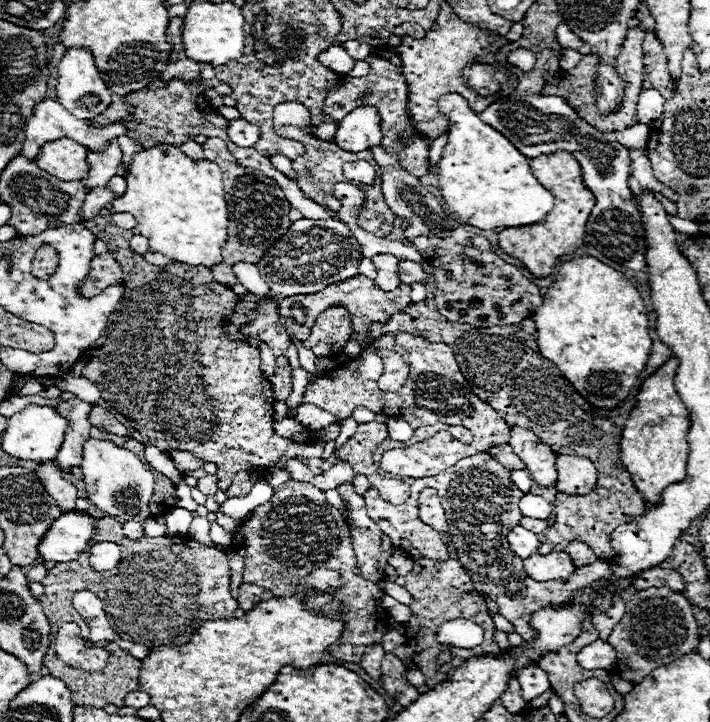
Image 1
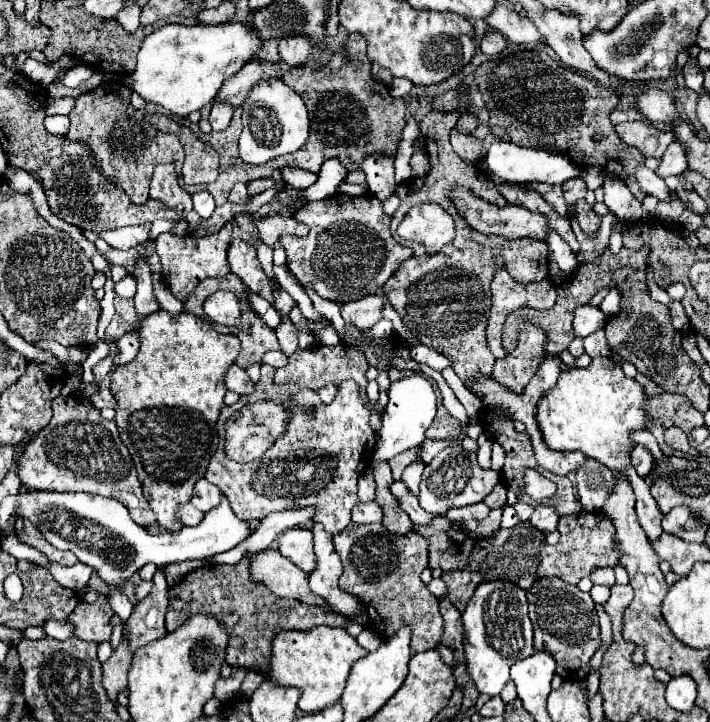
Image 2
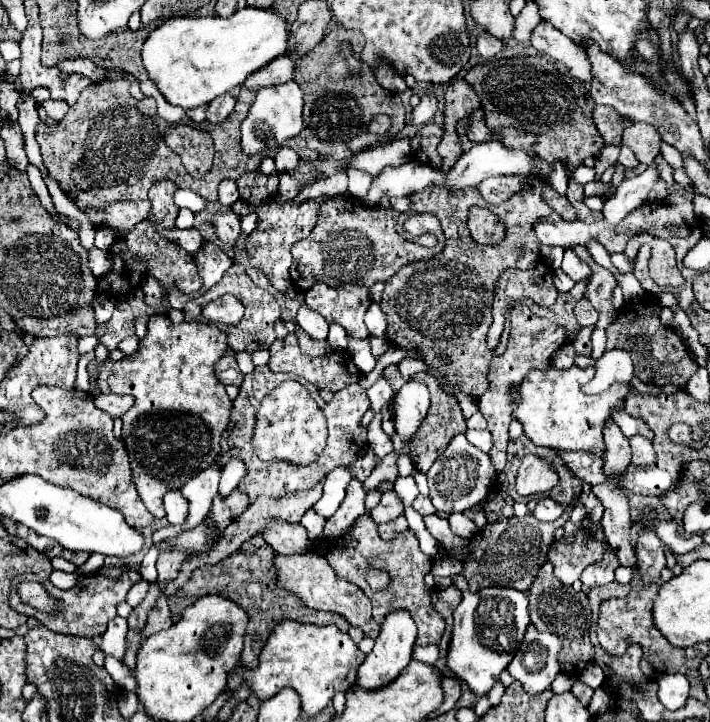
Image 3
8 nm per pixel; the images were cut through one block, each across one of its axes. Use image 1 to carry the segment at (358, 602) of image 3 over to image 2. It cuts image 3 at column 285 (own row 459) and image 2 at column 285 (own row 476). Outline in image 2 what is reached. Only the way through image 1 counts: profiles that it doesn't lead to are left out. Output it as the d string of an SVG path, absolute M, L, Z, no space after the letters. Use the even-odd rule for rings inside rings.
M264 550L254 554L250 562L250 578L264 584L276 596L296 598L300 602L330 610L330 606L322 598L308 590L308 574L304 574L304 570L294 566L278 550Z

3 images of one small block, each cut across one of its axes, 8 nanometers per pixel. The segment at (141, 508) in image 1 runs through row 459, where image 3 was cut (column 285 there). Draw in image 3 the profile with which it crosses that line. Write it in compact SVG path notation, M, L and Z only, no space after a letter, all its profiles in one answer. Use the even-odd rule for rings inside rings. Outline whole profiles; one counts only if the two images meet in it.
M290 80L278 86L266 86L256 92L256 100L242 122L242 150L246 154L256 154L262 150L278 148L280 142L296 136L302 130L302 90Z

